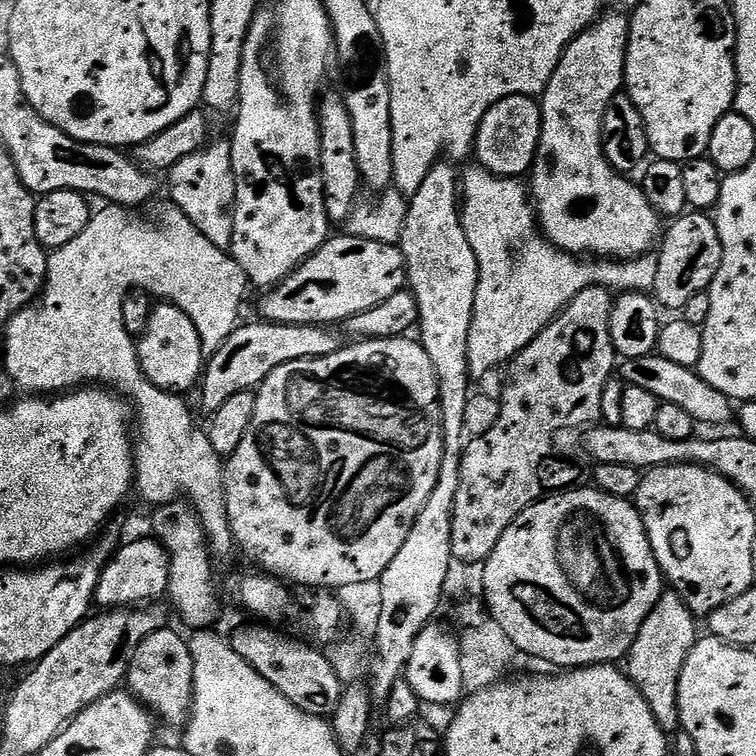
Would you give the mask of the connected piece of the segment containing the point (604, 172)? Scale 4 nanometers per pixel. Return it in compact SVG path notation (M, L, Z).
M608 10L597 16L593 24L586 30L582 30L582 34L578 34L568 43L566 50L562 54L562 58L558 62L558 66L554 70L554 74L550 78L550 82L546 86L543 97L539 101L540 141L536 147L536 158L532 161L530 169L530 177L532 176L532 184L530 180L530 200L534 205L538 227L544 239L549 240L554 247L560 248L564 252L571 252L572 255L581 258L587 256L592 258L611 258L617 262L635 260L637 256L645 255L645 253L651 249L648 247L650 247L652 243L654 243L653 245L657 243L658 237L662 232L662 217L656 213L654 206L650 206L643 187L641 187L637 181L635 184L632 178L629 178L625 173L616 171L612 163L604 156L602 118L606 114L606 106L610 106L612 99L621 95L622 89L624 88L624 67L626 66L626 50L628 49L628 21L629 17L620 10Z

